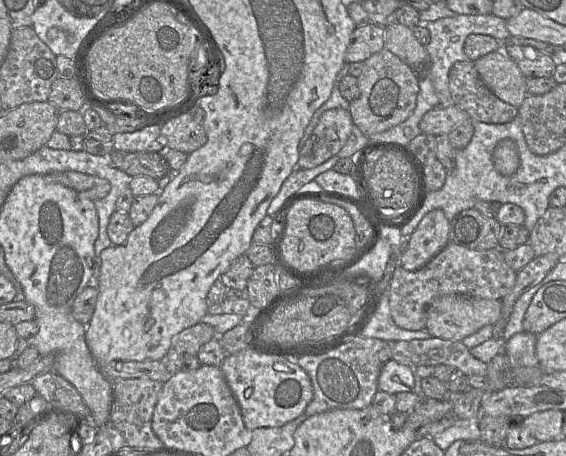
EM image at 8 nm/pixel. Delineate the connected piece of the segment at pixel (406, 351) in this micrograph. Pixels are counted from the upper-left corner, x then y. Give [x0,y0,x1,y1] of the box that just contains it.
[389,337,487,377]

